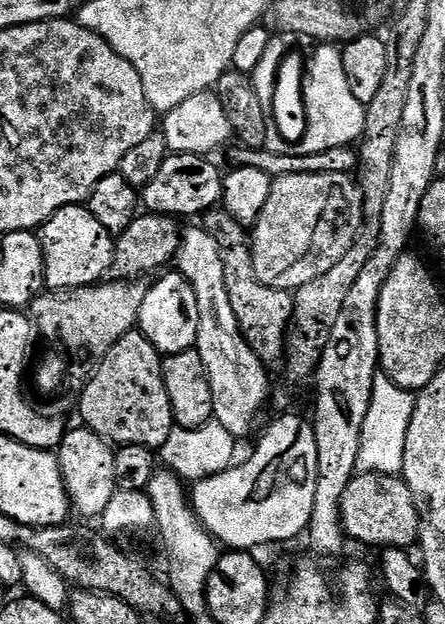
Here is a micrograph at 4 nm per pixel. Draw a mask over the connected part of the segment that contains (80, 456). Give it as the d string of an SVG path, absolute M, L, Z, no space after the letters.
M77 425L77 428L66 430L61 439L61 446L56 448L55 454L61 472L65 488L69 494L69 502L81 515L95 515L101 517L111 497L117 492L115 481L115 447L109 440L99 437L91 428Z

